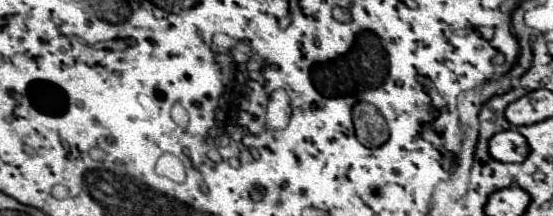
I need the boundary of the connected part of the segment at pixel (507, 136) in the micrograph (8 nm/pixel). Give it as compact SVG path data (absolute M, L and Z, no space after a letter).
M505 130L489 140L489 154L499 162L523 162L529 154L529 144L517 130Z

